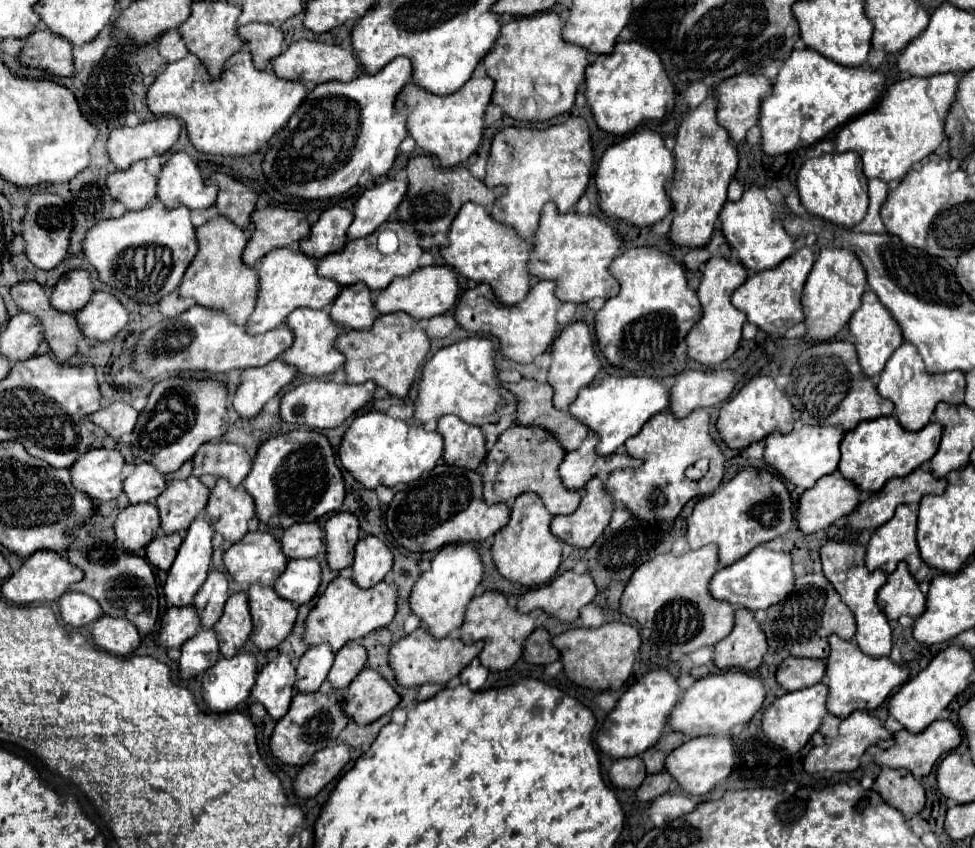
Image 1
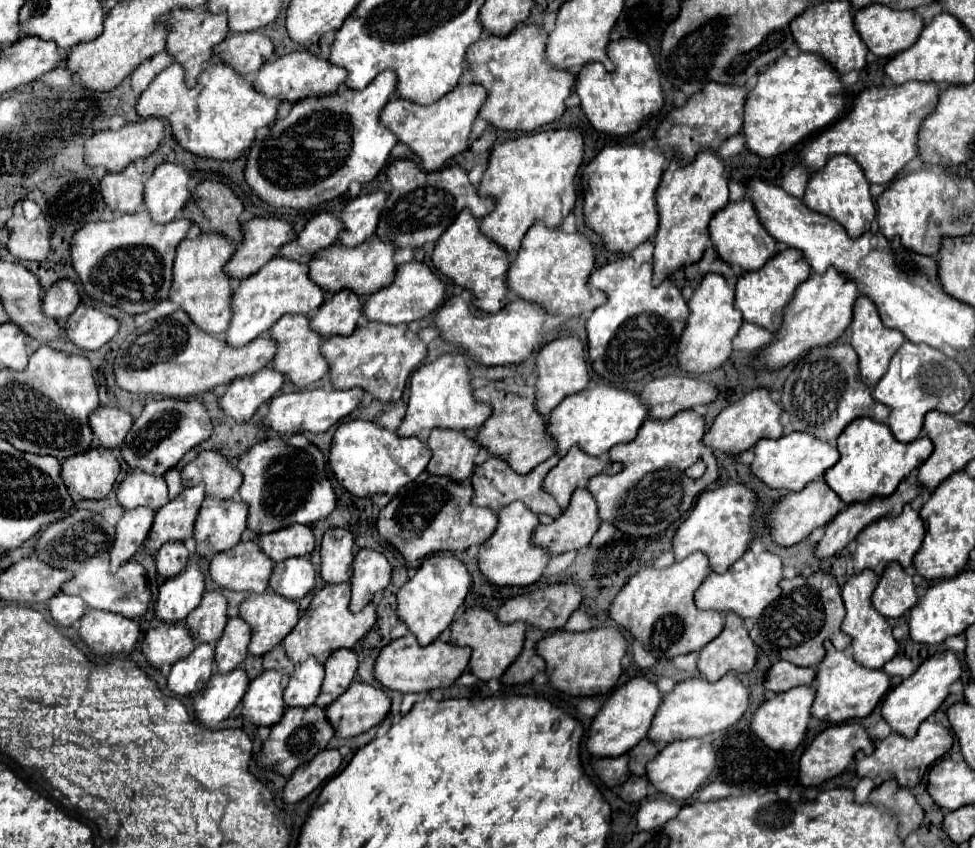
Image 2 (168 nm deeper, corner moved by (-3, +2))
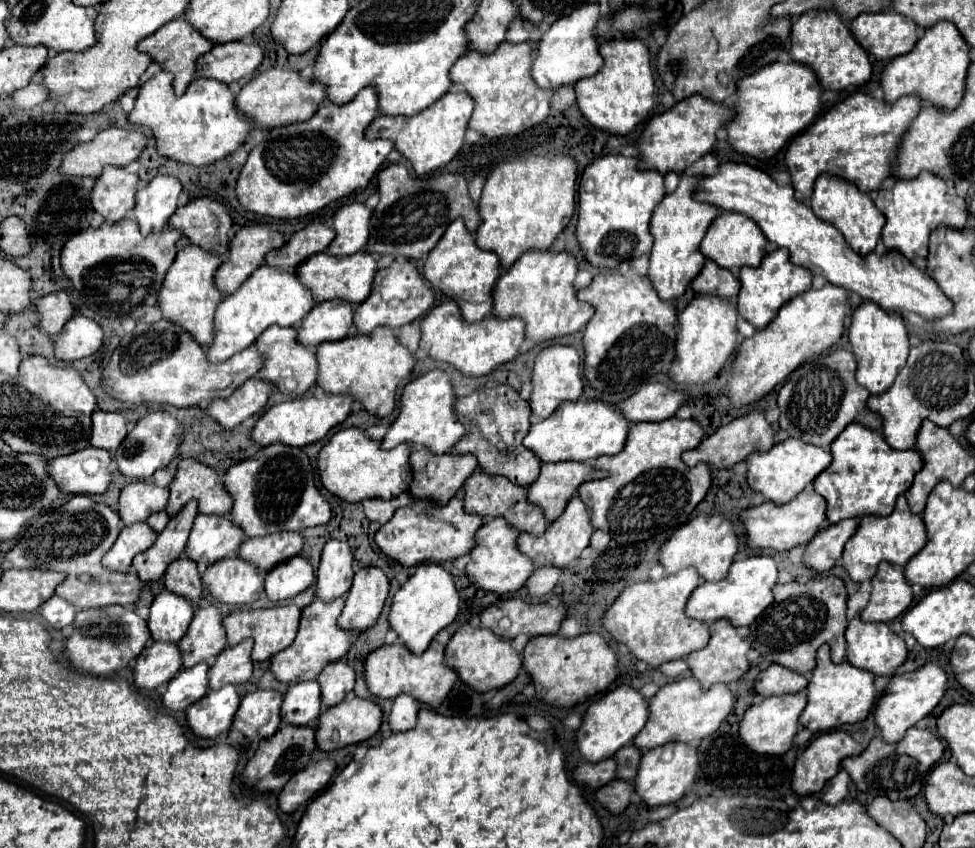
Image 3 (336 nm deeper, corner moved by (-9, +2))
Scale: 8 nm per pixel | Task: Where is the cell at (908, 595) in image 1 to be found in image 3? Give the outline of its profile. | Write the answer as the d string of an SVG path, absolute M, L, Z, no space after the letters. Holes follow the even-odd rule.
M880 562L876 576L872 578L870 600L860 612L862 620L890 622L904 614L912 604L912 588L898 566Z

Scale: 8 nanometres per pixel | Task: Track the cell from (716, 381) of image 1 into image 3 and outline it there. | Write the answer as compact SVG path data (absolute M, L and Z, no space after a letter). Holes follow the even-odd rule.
M644 384L636 394L618 402L624 410L624 418L634 422L662 422L672 418L676 410L684 404L686 396L680 390L666 388L666 384Z

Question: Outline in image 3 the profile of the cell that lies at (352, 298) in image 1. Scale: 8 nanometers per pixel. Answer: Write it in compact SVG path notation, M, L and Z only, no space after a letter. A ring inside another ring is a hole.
M330 300L316 304L308 318L304 318L302 326L298 328L300 344L304 346L318 346L326 340L342 340L348 336L352 328L354 306L344 300Z

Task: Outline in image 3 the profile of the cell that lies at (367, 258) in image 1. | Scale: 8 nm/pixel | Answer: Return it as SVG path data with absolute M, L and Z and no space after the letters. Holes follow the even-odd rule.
M320 252L308 260L304 260L298 268L296 268L296 276L300 278L300 282L304 282L304 286L308 286L308 290L312 290L312 298L316 298L316 302L324 302L324 300L346 300L350 304L360 304L368 298L370 290L372 290L372 280L374 274L370 274L374 268L378 270L376 256L368 258L374 254L368 252L356 252L352 256L344 256L344 258L334 258L326 252Z

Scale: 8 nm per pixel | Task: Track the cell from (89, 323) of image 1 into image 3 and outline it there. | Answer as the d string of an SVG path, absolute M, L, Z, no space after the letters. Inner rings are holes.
M80 314L70 318L62 328L62 334L54 336L54 358L72 362L78 358L92 356L102 346L102 328Z

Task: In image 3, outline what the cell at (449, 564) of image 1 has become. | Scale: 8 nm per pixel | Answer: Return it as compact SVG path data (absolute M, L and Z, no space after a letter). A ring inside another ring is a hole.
M420 564L416 572L394 594L388 622L390 628L398 634L398 640L408 646L408 650L422 654L432 638L456 618L458 608L460 596L456 592L454 578L440 564Z

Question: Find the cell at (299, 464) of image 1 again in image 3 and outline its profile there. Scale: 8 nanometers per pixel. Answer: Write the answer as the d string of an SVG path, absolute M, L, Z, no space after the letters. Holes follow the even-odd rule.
M278 442L262 448L256 458L240 462L226 472L224 488L234 500L230 518L246 536L264 536L280 530L302 532L308 526L326 524L330 520L330 506L316 488L314 468L302 448Z

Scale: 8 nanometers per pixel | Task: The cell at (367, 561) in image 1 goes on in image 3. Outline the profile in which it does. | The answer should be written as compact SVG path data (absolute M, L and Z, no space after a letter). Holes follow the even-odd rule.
M362 568L356 572L338 626L350 632L366 632L372 628L384 608L388 588L388 578L380 568Z

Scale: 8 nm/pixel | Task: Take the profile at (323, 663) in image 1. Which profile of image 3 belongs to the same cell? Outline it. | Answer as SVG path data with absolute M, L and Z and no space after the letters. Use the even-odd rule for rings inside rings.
M298 682L288 688L280 718L294 726L306 726L320 716L320 686L312 682Z

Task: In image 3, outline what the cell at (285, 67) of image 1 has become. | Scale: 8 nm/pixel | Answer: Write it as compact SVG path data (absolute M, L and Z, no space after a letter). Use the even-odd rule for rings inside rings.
M270 68L258 76L254 76L240 94L236 96L236 108L248 116L248 120L254 124L254 128L276 128L286 126L290 122L306 122L312 118L316 108L326 100L326 90L318 82L310 82L302 78L296 70L286 68Z

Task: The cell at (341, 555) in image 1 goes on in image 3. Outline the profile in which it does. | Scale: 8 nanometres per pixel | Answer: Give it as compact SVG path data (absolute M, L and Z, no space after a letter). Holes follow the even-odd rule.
M330 540L324 546L322 560L316 574L316 598L324 602L332 602L336 598L344 598L352 586L352 552L346 542Z

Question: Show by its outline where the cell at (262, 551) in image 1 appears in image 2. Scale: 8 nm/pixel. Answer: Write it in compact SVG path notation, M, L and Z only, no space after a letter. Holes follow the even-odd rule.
M256 540L238 542L234 548L216 554L210 562L210 576L220 588L236 592L266 592L274 562L258 550Z

